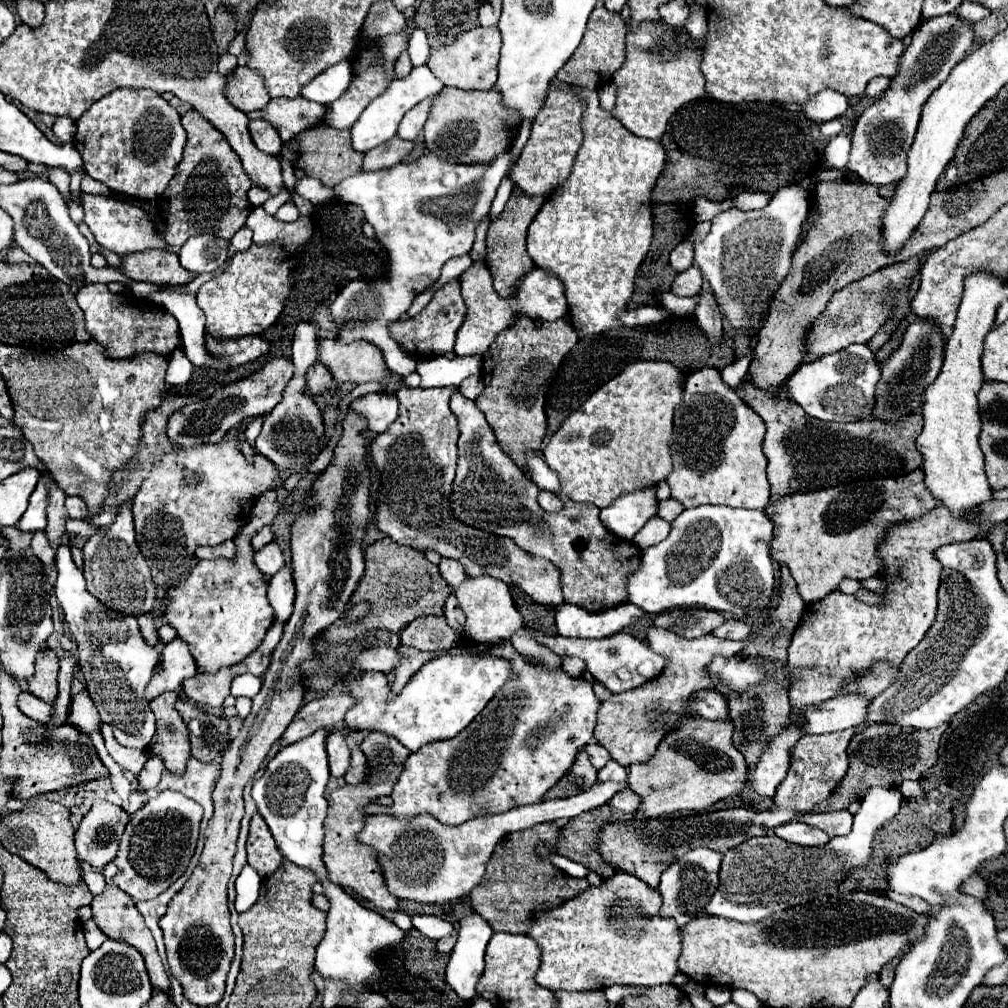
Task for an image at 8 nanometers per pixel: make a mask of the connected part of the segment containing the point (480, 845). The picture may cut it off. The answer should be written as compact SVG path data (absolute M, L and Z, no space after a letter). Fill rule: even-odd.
M597 782L589 790L579 792L569 798L543 800L537 804L527 804L501 814L477 816L459 826L445 826L431 814L417 814L409 818L397 818L391 814L367 816L363 830L357 834L361 844L369 844L377 850L377 862L383 870L387 890L395 898L415 900L423 904L445 904L469 896L469 892L483 880L487 862L493 854L495 844L509 832L533 828L541 822L571 820L581 812L599 808L611 800L611 796L627 784L617 782Z

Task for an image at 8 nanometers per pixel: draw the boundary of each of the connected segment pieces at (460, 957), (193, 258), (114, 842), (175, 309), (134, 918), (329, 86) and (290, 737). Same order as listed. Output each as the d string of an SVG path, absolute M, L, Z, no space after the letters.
M475 912L463 918L459 924L459 940L451 952L445 978L451 984L451 988L459 994L459 998L471 1000L477 994L475 984L483 974L485 946L493 930L487 924L487 920L483 920Z
M193 236L183 244L179 258L183 268L193 274L215 272L227 260L227 246L229 240L219 236Z
M95 800L93 808L85 814L75 832L79 860L89 862L97 870L113 862L129 820L129 814L121 806L105 800Z
M155 292L151 294L153 302L159 302L165 306L177 320L181 328L183 338L183 352L191 360L191 364L199 368L211 368L211 370L225 370L227 360L217 360L213 354L209 354L205 346L203 326L205 326L205 314L201 314L201 308L197 308L197 302L193 296L183 294L167 294L167 292Z
M107 882L105 892L93 898L91 908L93 908L93 920L105 932L105 936L115 938L115 940L123 940L123 942L135 946L143 954L145 966L147 966L147 972L149 972L149 978L151 978L151 984L153 984L153 990L163 990L169 996L169 976L167 976L167 972L165 972L165 968L161 964L161 958L157 954L155 940L153 940L151 932L149 932L149 928L145 926L141 912L137 912L137 908L133 906L131 896L127 896L117 886L113 886L113 882Z
M349 60L339 62L339 64L331 66L329 70L325 70L323 74L319 74L317 78L313 78L309 84L305 84L301 90L301 96L307 100L313 100L313 102L329 104L345 92L351 79L351 62Z
M329 692L323 698L303 704L293 722L283 732L281 746L295 744L321 728L339 726L339 722L343 722L347 710L353 708L353 704L357 704L357 700L345 692Z

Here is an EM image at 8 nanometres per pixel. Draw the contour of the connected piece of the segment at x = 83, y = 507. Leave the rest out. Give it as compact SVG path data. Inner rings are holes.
M67 496L65 500L65 508L69 512L69 518L79 518L79 520L85 520L89 514L87 514L87 504L85 500L77 498L77 496Z

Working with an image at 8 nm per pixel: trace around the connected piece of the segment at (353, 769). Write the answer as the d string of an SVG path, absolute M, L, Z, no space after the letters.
M355 746L351 766L345 774L345 782L347 784L361 784L361 782L365 782L365 778L367 778L367 760L365 760L365 754L361 752L361 748Z

